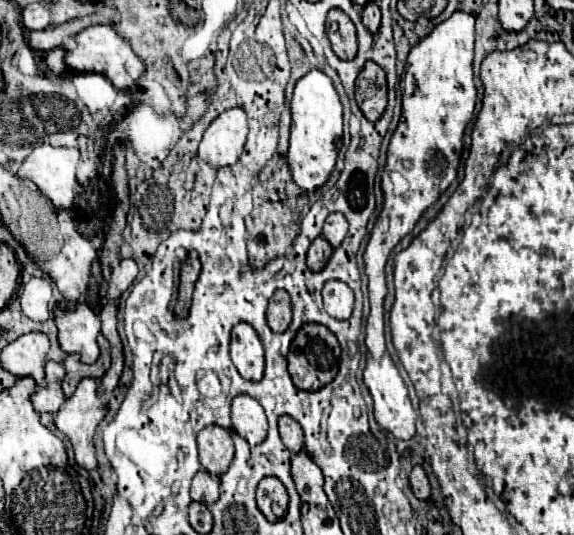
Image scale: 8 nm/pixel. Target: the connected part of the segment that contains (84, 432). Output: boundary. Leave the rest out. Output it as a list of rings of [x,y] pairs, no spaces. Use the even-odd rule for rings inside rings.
[[[84,379],[80,381],[76,393],[72,397],[68,397],[68,401],[62,405],[62,409],[54,415],[54,423],[56,427],[68,435],[68,439],[72,441],[74,447],[74,455],[76,455],[76,463],[88,471],[96,469],[96,449],[94,449],[94,433],[96,427],[100,425],[100,421],[106,417],[108,409],[102,405],[100,397],[98,397],[98,381],[96,379]]]

